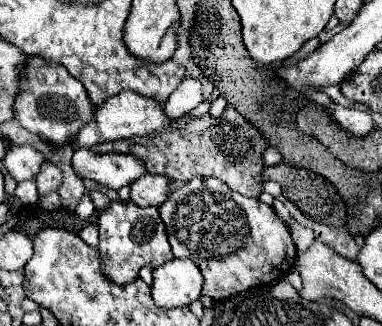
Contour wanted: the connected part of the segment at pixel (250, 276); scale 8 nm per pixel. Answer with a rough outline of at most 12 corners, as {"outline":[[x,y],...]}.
{"outline":[[195,177],[159,207],[201,295],[229,299],[295,265],[273,207]]}

